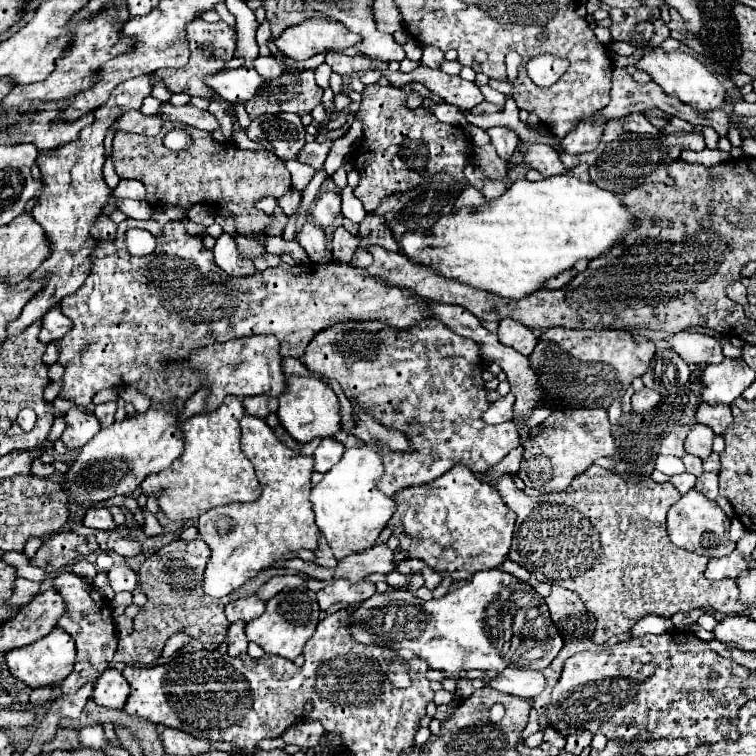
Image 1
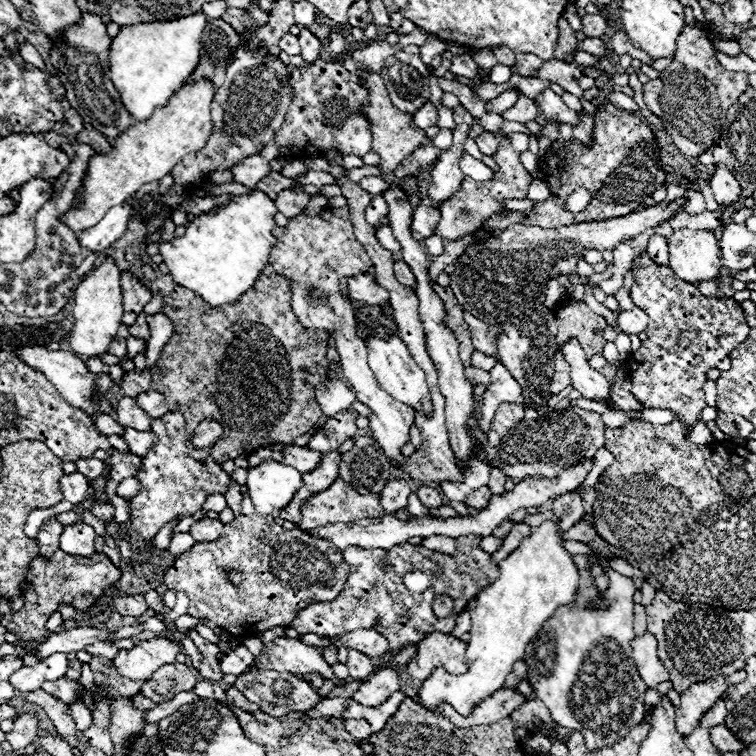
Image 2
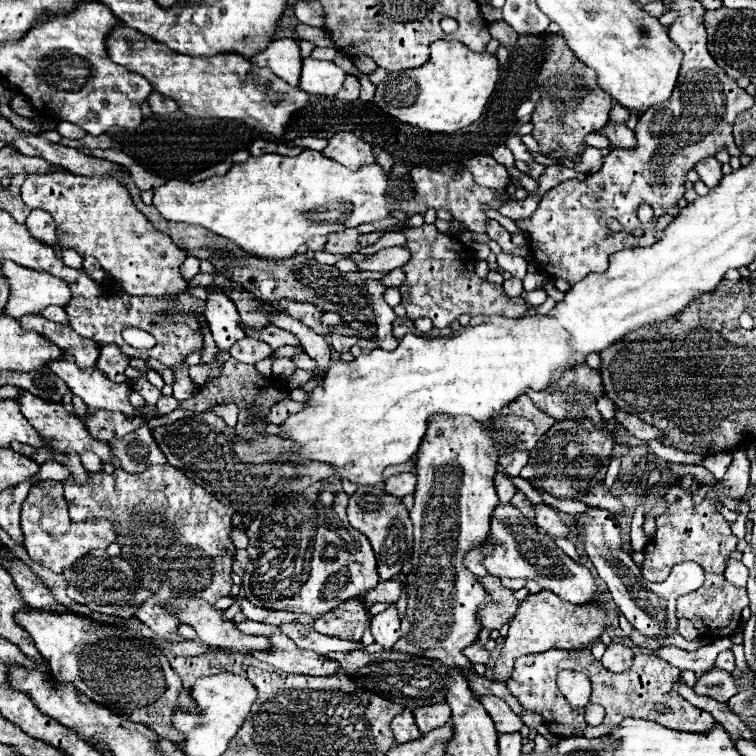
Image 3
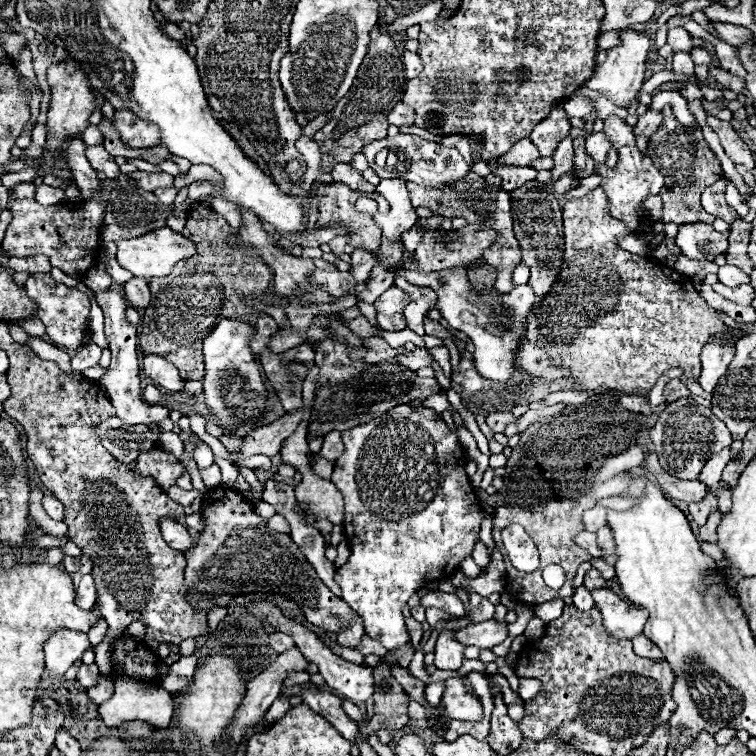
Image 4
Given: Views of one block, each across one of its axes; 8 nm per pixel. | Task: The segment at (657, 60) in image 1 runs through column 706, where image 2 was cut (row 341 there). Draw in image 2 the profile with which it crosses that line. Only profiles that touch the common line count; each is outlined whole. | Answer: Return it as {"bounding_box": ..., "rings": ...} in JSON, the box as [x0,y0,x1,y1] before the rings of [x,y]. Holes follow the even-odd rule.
{"bounding_box":[70,256,122,356],"rings":[[[108,256],[92,274],[88,274],[74,292],[74,330],[70,334],[70,346],[80,356],[102,356],[108,352],[112,338],[116,336],[118,326],[122,324],[122,286],[120,286],[122,272],[118,270],[112,256]]]}

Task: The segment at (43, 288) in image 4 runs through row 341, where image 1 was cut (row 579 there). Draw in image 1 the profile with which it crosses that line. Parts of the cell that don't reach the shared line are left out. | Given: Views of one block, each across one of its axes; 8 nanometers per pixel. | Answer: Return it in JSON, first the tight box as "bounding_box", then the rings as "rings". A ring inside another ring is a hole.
{"bounding_box":[52,572,118,694],"rings":[[[58,572],[52,578],[52,586],[66,602],[66,612],[60,616],[58,626],[64,628],[76,642],[74,670],[60,684],[62,692],[70,694],[70,692],[76,692],[82,684],[96,680],[108,668],[108,664],[116,652],[118,638],[114,632],[114,620],[112,620],[112,612],[108,608],[108,602],[102,598],[102,594],[88,580],[82,580],[74,572]]]}

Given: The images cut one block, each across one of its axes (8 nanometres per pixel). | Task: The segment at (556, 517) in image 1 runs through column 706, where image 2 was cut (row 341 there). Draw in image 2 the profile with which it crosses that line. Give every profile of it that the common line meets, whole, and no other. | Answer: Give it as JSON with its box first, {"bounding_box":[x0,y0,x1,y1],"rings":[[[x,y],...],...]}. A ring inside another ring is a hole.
{"bounding_box":[554,302,608,358],"rings":[[[562,302],[554,310],[554,316],[556,316],[556,326],[558,326],[558,338],[556,338],[558,344],[562,344],[564,338],[576,336],[588,358],[602,352],[606,344],[602,330],[608,324],[604,318],[596,316],[586,304]]]}

